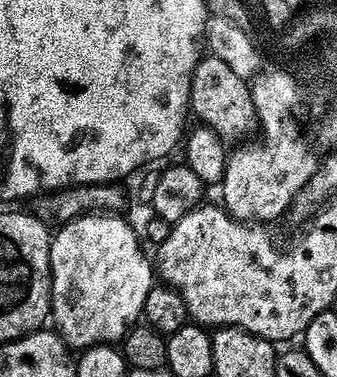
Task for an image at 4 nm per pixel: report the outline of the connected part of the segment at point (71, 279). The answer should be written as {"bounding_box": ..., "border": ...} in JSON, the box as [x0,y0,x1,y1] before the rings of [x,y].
{"bounding_box":[50,214,154,350],"border":[[[89,214],[79,216],[59,225],[52,236],[50,246],[50,270],[52,271],[51,323],[65,344],[72,350],[92,348],[96,344],[123,341],[129,328],[141,319],[146,294],[154,287],[154,264],[144,253],[141,237],[123,220],[120,214]]]}

